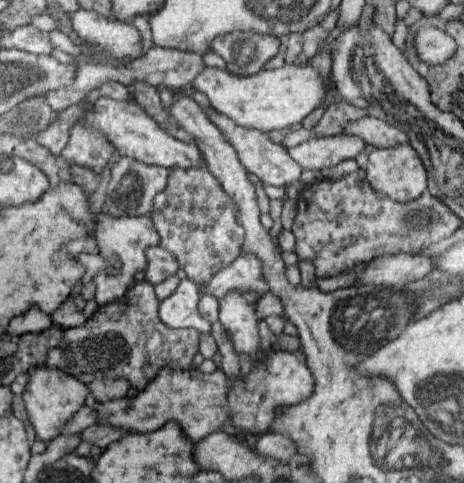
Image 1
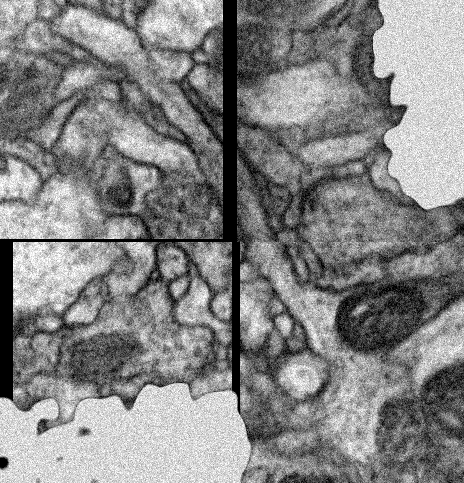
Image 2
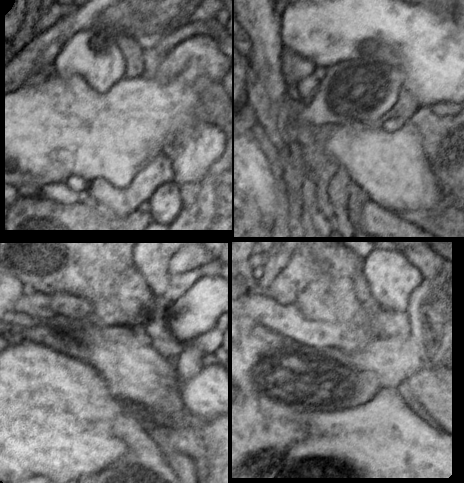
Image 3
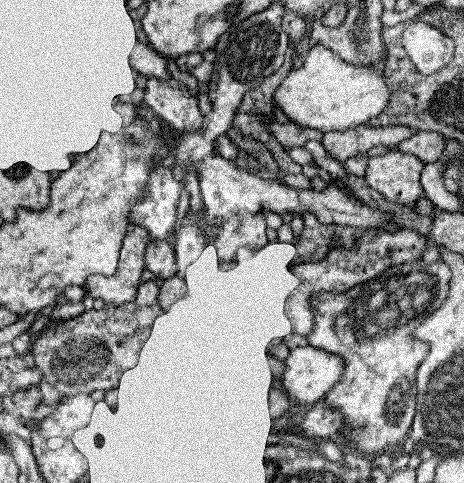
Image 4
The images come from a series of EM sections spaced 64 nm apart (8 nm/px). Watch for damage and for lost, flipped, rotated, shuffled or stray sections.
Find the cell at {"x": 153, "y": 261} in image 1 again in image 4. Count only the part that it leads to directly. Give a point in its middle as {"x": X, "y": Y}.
{"x": 160, "y": 258}

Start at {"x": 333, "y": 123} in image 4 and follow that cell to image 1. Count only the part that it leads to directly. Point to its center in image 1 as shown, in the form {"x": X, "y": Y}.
{"x": 270, "y": 101}

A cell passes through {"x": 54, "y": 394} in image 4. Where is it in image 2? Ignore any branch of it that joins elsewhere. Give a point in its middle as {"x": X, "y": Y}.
{"x": 37, "y": 386}

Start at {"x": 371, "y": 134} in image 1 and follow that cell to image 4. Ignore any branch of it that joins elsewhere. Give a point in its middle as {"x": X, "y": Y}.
{"x": 428, "y": 145}

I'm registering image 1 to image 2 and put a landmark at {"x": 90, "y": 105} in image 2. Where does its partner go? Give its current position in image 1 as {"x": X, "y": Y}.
{"x": 100, "y": 108}

